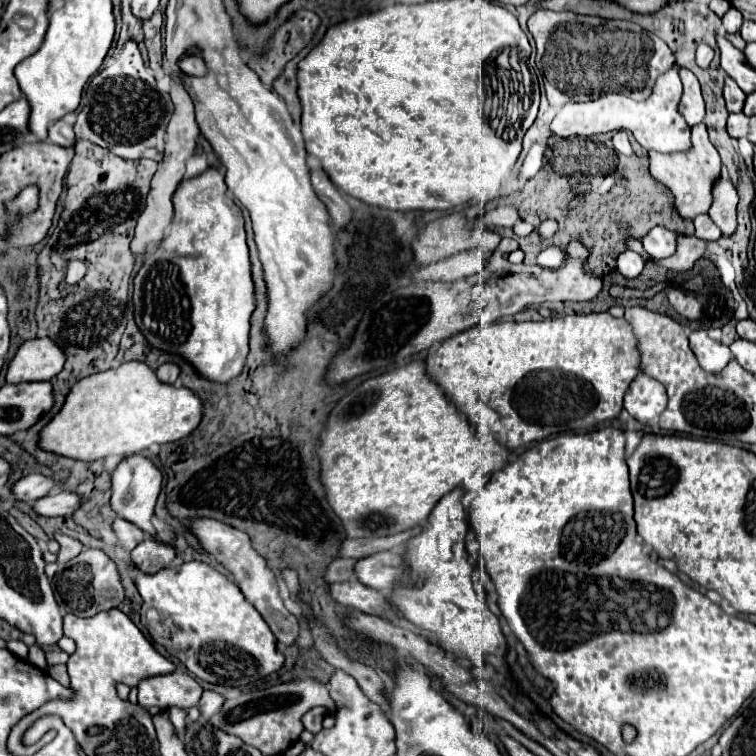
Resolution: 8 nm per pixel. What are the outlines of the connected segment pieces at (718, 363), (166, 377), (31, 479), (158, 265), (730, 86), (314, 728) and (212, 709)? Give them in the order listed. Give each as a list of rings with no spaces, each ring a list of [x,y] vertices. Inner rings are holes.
[[[693,331],[689,335],[689,345],[691,345],[699,365],[709,373],[719,373],[731,361],[729,347],[719,341],[713,341],[707,335],[707,331]]]
[[[163,363],[159,369],[157,369],[157,377],[163,381],[163,383],[175,383],[177,377],[179,377],[181,369],[177,363]]]
[[[33,473],[33,475],[27,475],[21,481],[17,481],[15,487],[13,487],[13,493],[21,501],[35,503],[41,497],[47,497],[53,491],[53,487],[57,487],[57,485],[59,485],[57,479]]]
[[[209,167],[197,177],[183,179],[173,195],[173,205],[171,243],[169,237],[165,237],[135,275],[135,321],[153,347],[189,359],[191,365],[197,365],[199,373],[205,373],[205,377],[213,381],[231,381],[245,365],[249,353],[249,317],[255,309],[243,213],[237,203],[227,197],[225,175],[217,167]]]
[[[731,77],[725,79],[725,89],[723,89],[723,93],[725,93],[725,101],[727,101],[729,113],[739,113],[739,111],[743,111],[743,105],[745,105],[747,95],[745,95],[741,89],[737,89],[737,83],[735,83]]]
[[[313,707],[309,713],[305,713],[303,717],[303,725],[307,731],[311,733],[317,733],[321,729],[321,721],[325,717],[325,709],[323,707]]]
[[[203,691],[203,697],[201,697],[201,701],[199,701],[201,715],[203,715],[205,719],[213,717],[213,715],[221,709],[223,703],[225,703],[225,697],[223,697],[223,695],[219,695],[219,693],[215,693],[215,691]]]

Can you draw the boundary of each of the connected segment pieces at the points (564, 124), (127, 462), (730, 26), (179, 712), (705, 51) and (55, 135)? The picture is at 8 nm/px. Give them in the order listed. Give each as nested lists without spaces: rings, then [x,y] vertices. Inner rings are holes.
[[[677,67],[669,69],[669,73],[663,73],[655,87],[645,101],[631,101],[625,95],[611,93],[611,95],[603,95],[597,101],[567,103],[553,119],[551,133],[559,137],[573,137],[573,135],[601,135],[601,133],[611,133],[617,129],[627,129],[633,133],[639,145],[643,145],[647,151],[649,149],[655,149],[659,153],[689,151],[689,147],[693,147],[691,127],[677,113],[677,103],[681,99],[681,79],[677,77]],[[667,113],[675,113],[675,119],[669,117]]]
[[[131,455],[131,457],[121,459],[121,463],[113,471],[113,497],[111,497],[113,511],[119,517],[135,523],[145,533],[155,535],[155,529],[151,525],[151,517],[153,517],[153,507],[155,507],[159,491],[161,491],[161,483],[163,483],[163,475],[151,459],[141,459],[139,455]]]
[[[733,7],[723,15],[723,27],[727,33],[737,33],[741,29],[741,23],[743,23],[743,15]]]
[[[171,707],[171,709],[169,709],[169,715],[171,715],[171,723],[175,725],[177,733],[183,735],[185,725],[187,725],[187,711],[181,709],[181,707]]]
[[[699,45],[699,49],[697,49],[697,65],[699,67],[709,67],[711,59],[713,59],[713,49],[709,45]]]
[[[57,121],[53,127],[49,127],[49,141],[59,147],[75,147],[75,133],[73,127],[67,121]]]

